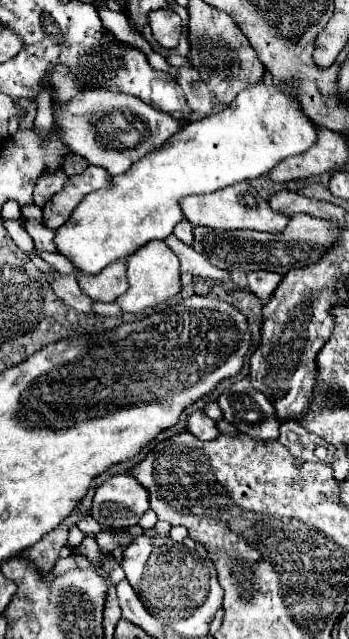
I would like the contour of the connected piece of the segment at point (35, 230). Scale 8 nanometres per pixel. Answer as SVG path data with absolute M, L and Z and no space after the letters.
M33 219L25 221L25 229L31 235L33 245L35 245L37 251L51 251L51 253L55 253L53 251L55 249L55 243L53 243L55 233L53 233L53 229L47 229L39 221L33 221Z

